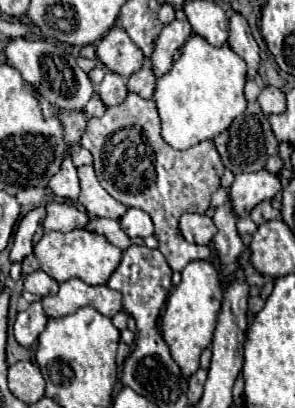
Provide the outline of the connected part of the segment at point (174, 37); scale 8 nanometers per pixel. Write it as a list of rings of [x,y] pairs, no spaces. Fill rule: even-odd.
[[[174,20],[172,24],[162,28],[162,32],[156,40],[154,54],[150,56],[152,70],[156,76],[162,76],[164,72],[170,70],[174,52],[184,46],[184,42],[190,38],[190,34],[192,34],[192,26],[188,24],[188,20]]]

